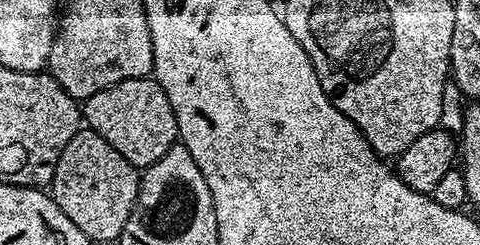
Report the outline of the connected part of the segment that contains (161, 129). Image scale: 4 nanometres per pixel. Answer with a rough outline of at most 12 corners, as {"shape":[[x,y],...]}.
{"shape":[[152,76],[84,99],[83,122],[138,168],[179,142]]}

